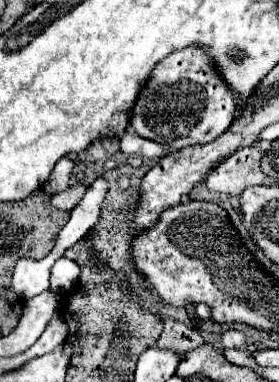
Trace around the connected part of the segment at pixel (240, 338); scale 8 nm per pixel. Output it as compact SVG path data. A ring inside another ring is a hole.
M235 329L225 331L221 335L221 343L223 343L223 347L235 347L235 349L245 349L247 347L245 333L243 331L235 331Z

